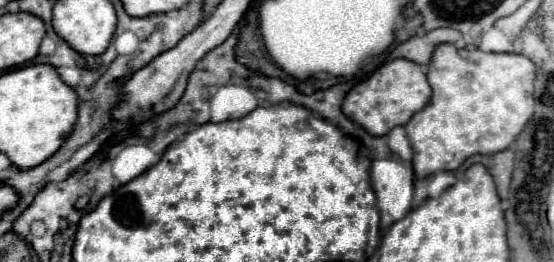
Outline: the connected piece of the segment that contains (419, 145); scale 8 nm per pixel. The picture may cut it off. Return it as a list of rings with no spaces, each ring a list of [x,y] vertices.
[[[443,43],[435,49],[429,73],[429,85],[433,87],[433,97],[429,105],[415,113],[405,125],[407,137],[413,147],[413,169],[417,179],[425,179],[437,171],[455,171],[471,155],[493,155],[505,151],[517,135],[523,131],[525,123],[533,117],[533,81],[535,65],[525,55],[517,53],[485,53],[479,49],[465,49]]]

